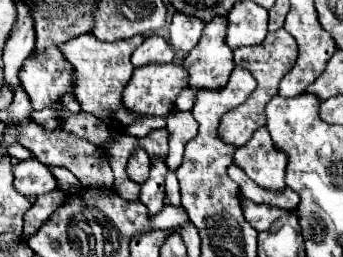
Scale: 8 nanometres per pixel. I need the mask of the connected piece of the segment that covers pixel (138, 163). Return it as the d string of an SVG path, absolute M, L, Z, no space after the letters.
M134 150L134 154L130 154L128 166L126 166L128 178L142 184L148 178L148 170L150 170L150 156L144 150Z

